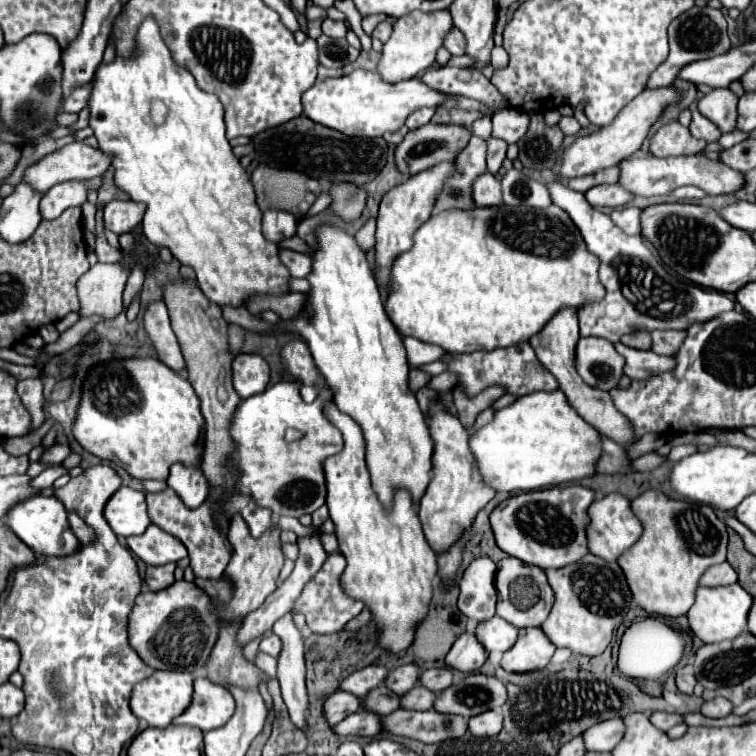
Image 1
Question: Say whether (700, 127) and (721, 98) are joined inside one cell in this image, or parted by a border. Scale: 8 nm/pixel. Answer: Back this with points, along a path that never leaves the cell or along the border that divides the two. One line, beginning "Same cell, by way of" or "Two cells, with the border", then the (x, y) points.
Two cells, with the border (698, 109), (704, 117), (715, 123), (716, 127), (723, 134)

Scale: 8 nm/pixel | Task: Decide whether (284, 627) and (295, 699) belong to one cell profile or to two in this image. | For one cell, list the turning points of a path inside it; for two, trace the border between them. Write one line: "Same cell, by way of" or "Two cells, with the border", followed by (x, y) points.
Same cell, by way of (289, 697)

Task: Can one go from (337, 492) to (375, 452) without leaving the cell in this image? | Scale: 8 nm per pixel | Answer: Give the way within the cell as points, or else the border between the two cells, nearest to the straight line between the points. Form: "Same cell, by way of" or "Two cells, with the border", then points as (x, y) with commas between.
Two cells, with the border (353, 420), (362, 429), (365, 441), (366, 465), (370, 472), (372, 487), (381, 504)

